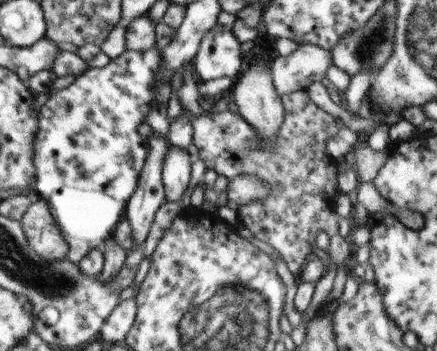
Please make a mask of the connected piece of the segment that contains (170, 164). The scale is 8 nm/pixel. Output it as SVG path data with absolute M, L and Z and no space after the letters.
M171 145L163 163L162 181L166 201L180 201L190 183L190 156L183 149Z

